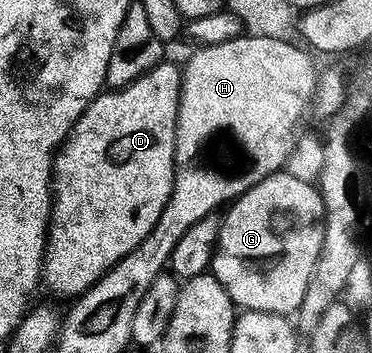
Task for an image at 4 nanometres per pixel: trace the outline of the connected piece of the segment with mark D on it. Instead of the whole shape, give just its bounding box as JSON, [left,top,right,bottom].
[40,62,181,298]

